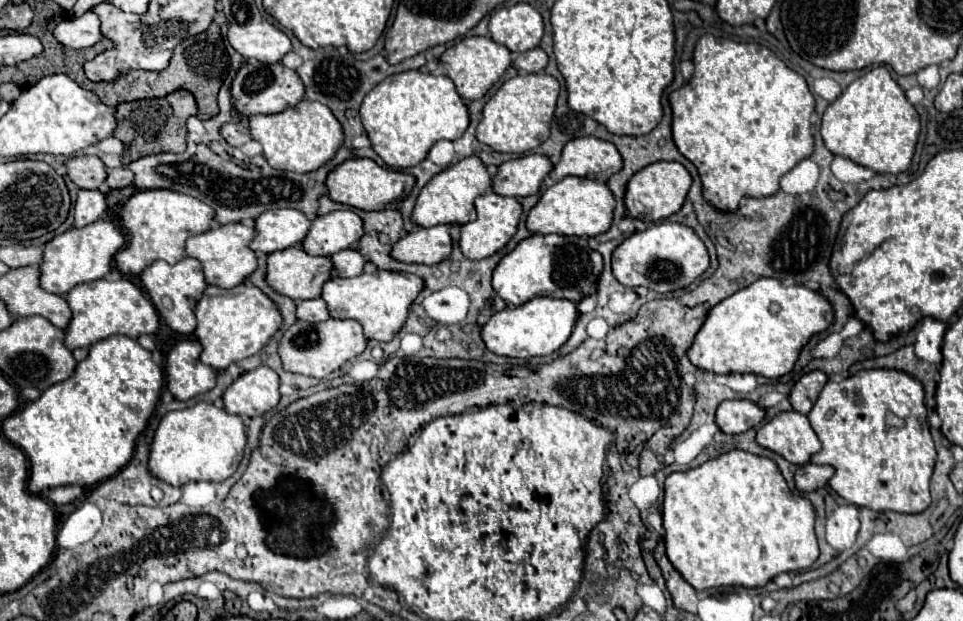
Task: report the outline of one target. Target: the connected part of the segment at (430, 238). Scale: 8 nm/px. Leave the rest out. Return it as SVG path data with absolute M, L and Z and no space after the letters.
M431 226L419 228L417 232L405 234L395 246L391 256L401 262L417 262L417 264L437 264L449 258L453 250L451 226Z

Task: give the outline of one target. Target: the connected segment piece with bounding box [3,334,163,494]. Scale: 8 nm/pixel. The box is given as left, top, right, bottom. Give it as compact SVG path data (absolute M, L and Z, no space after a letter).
M109 336L89 348L89 356L77 364L71 378L47 388L41 398L27 404L3 422L9 442L19 446L31 460L29 490L41 494L57 486L95 486L119 472L135 452L135 440L145 430L163 388L163 370L153 362L151 352L141 348L135 338Z

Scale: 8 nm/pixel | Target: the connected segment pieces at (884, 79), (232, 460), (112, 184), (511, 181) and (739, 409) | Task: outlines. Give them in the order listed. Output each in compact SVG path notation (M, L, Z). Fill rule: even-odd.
M885 66L873 68L849 84L849 88L827 106L821 122L823 142L835 156L849 158L879 174L899 174L911 166L919 130L921 124L915 106L909 104L905 92Z
M197 402L187 410L175 410L163 416L153 436L149 468L153 476L173 486L183 486L197 480L223 482L235 474L245 446L245 424L237 414L229 414L227 410L217 408L209 402Z
M117 168L117 170L109 170L107 186L109 188L125 188L125 186L131 186L133 180L135 180L135 174L129 168Z
M527 154L509 160L501 164L499 172L493 176L493 192L513 198L537 194L551 168L551 160L547 160L547 156L543 154Z
M725 400L717 408L717 424L725 434L741 434L757 426L767 410L751 400Z

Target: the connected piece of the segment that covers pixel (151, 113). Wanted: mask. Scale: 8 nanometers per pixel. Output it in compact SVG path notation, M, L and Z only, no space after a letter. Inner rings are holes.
M177 90L167 94L165 98L153 100L137 100L137 102L123 102L115 108L117 130L115 138L119 138L127 148L123 154L123 164L131 164L143 156L161 154L161 152L183 152L187 146L187 118L197 114L197 102L191 92Z

